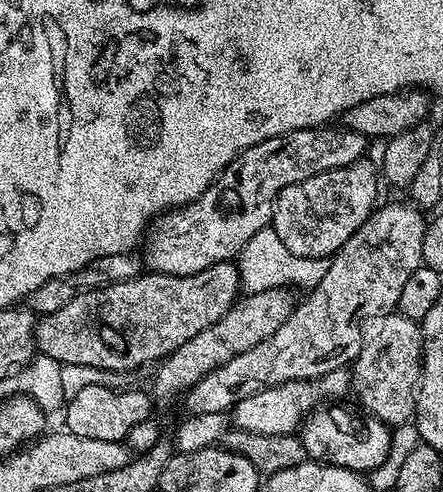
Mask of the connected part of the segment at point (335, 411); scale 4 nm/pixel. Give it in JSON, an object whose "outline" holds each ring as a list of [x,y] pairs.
{"outline":[[[314,408],[299,429],[299,437],[306,448],[308,459],[346,467],[354,474],[361,474],[379,467],[388,458],[389,447],[393,444],[393,436],[389,433],[392,432],[390,425],[371,415],[356,416],[345,408],[324,408]]]}

